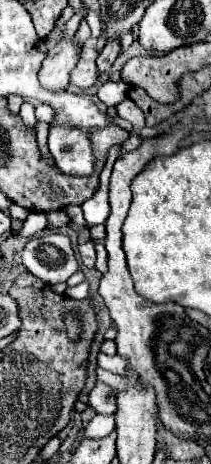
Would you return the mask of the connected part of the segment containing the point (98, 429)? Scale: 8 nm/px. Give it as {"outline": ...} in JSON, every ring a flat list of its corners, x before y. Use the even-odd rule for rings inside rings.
{"outline":[[95,415,85,427,85,437,105,437,115,429,115,415]]}

